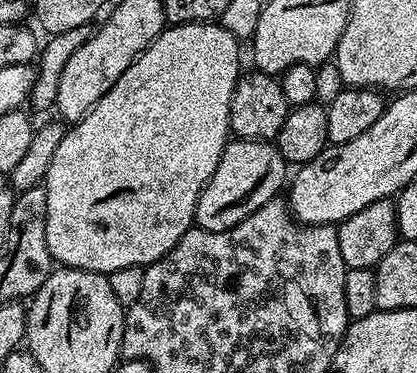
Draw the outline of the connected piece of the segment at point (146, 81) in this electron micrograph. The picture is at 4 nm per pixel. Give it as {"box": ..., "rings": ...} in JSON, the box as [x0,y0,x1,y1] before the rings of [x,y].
{"box":[45,21,241,275],"rings":[[[217,21],[209,23],[176,23],[164,26],[162,33],[139,54],[139,58],[117,77],[117,85],[93,105],[93,109],[77,124],[67,127],[61,145],[57,145],[57,153],[53,153],[53,161],[49,161],[49,173],[45,180],[47,188],[47,216],[45,217],[45,241],[49,245],[49,253],[56,264],[64,267],[76,267],[82,271],[95,271],[99,275],[110,275],[117,269],[130,267],[146,268],[149,263],[156,263],[185,233],[191,230],[195,221],[197,201],[209,181],[213,177],[213,169],[217,169],[217,161],[221,161],[221,153],[227,148],[231,135],[229,109],[233,101],[235,86],[241,78],[239,71],[240,40],[233,37]]]}

